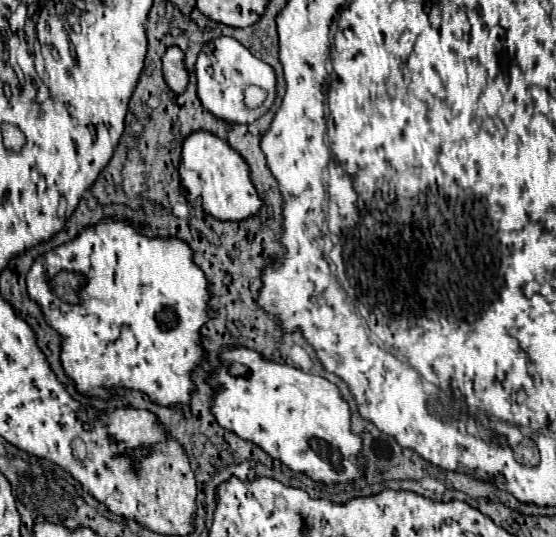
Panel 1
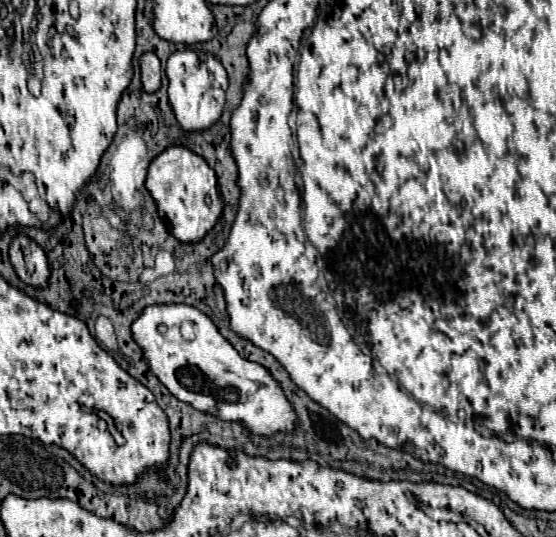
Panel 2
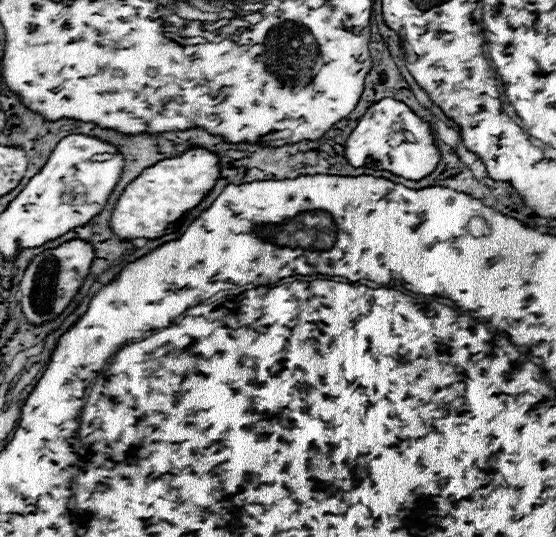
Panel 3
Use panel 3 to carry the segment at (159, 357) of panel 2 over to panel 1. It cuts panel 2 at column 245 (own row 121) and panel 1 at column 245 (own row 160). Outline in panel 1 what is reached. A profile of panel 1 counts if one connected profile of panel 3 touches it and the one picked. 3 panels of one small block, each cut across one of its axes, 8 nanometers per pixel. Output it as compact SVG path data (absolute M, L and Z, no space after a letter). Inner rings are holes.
M226 348L224 366L210 378L216 386L214 416L220 426L232 430L282 460L290 470L304 472L322 484L350 484L364 476L366 460L362 456L362 438L350 428L350 408L336 384L322 376L264 360L248 348ZM228 366L244 366L246 374L230 374Z

